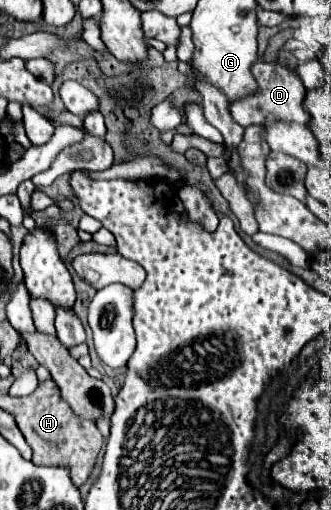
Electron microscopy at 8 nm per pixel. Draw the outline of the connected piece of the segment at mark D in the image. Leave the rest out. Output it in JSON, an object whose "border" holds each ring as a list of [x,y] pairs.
{"border":[[[257,60],[253,64],[253,76],[259,84],[257,106],[237,106],[237,102],[231,104],[231,116],[237,124],[247,128],[251,124],[267,124],[267,122],[277,122],[277,120],[297,122],[303,126],[309,122],[309,114],[303,108],[305,86],[293,70],[289,70],[285,64],[271,64],[265,60]]]}

